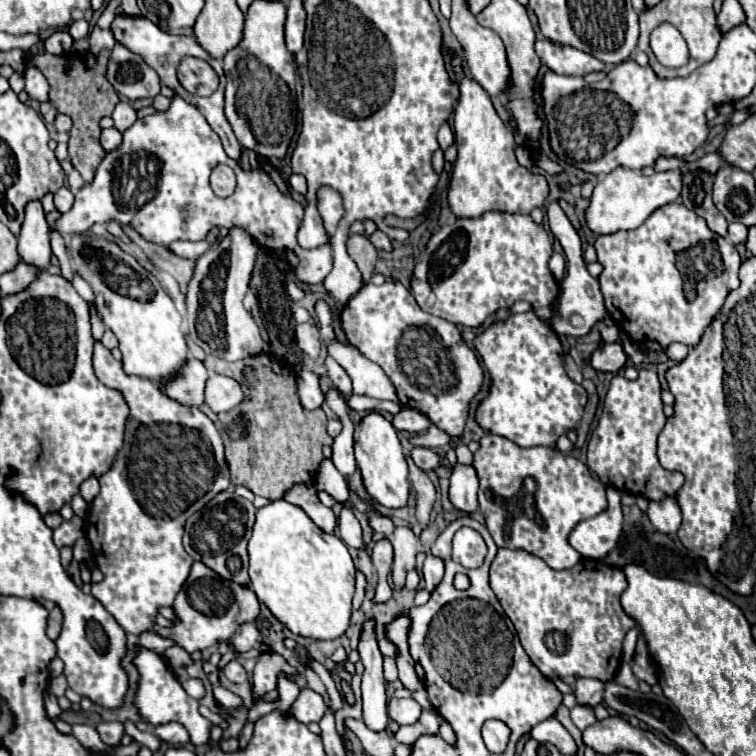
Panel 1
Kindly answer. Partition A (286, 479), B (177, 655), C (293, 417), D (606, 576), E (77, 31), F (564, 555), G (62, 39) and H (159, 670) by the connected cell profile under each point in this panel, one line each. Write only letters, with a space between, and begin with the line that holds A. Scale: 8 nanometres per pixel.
A C
B
D
E
F
G
H

